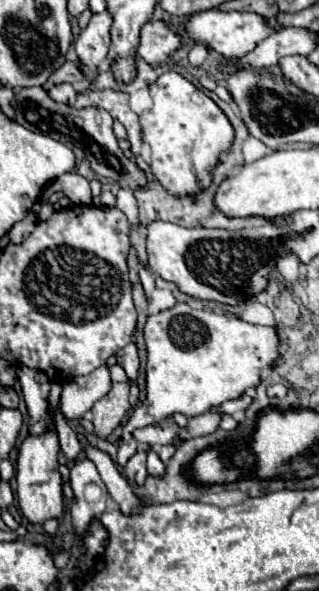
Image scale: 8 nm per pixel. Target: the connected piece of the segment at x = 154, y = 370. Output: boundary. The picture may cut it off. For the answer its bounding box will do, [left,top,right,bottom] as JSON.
[117,304,279,466]

